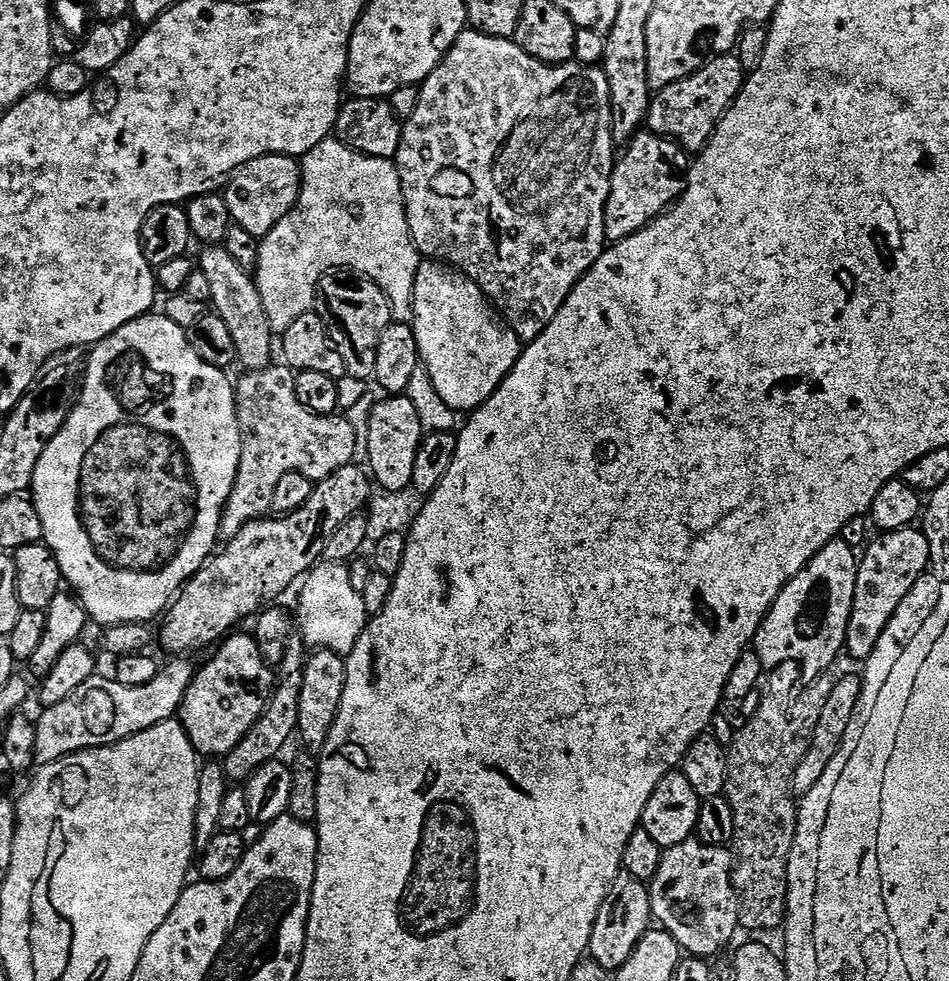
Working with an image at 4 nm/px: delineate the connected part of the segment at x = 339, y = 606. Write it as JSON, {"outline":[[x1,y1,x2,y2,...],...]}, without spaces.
{"outline":[[321,562,303,577,299,585,298,632,303,636,305,645,316,650,325,648,343,657,347,657,348,653,354,650,370,619,363,595,358,591,358,584,352,581,348,568,347,563]]}

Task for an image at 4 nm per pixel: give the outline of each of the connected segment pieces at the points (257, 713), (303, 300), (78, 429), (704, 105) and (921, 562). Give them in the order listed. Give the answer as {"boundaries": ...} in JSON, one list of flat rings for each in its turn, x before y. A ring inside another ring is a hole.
{"boundaries":[[[229,635,193,675,178,713,179,722,197,753,208,756,204,758,223,758,232,752,254,722,258,722,272,696,273,665,264,659,255,635,236,635]],[[329,138,318,142,318,146,314,146,314,150,310,150,300,160,300,193,296,199,296,204,290,210,290,214,286,214,286,218,282,218,282,222,278,222,278,226,274,226,274,230,270,230,270,234,266,234,259,241,260,257,256,260,256,272,254,268,254,279,258,290,262,294,262,306,266,306,266,318,270,322,273,333,283,334,290,325,298,318,302,318,302,314,313,311,316,307,316,293,320,287,320,279,327,272,333,270,351,270,360,273,362,276,368,277,378,285,386,294,386,298,392,307,393,321,402,324,412,323,412,299,414,298,414,278,416,271,422,259,416,250,415,244,412,242,410,234,410,226,406,218,406,210,404,209,404,195,402,194,402,186,400,185,400,175,396,169,395,163,386,158,374,158,367,156,361,152,356,152,352,148,348,148,341,140]],[[162,314,139,316,100,341,89,352,92,353,88,356,88,369,84,376,82,372,82,383,72,413,66,418,60,433,42,450,34,466,30,499,38,510,38,518,42,518,43,543,54,554,63,583,88,611,89,621,96,623,97,620,100,626,152,622,156,615,159,617,173,603,174,597,192,579,192,575,208,563,217,547,216,540,221,539,220,517,224,515,224,507,232,493,242,454,236,389,233,381,228,381,229,373,225,369,210,366,210,362,203,360,192,349,186,329,170,322,170,318]],[[716,54,712,61,701,63,700,69,670,86,659,89,648,105,647,131,673,140,685,153,699,154,716,133,720,120,728,113,736,95,744,89,746,69,736,54]],[[919,527,880,532,869,541,859,557,857,585,854,589,853,617,865,614,895,614,902,598,921,583,920,575,930,568,932,547]]]}

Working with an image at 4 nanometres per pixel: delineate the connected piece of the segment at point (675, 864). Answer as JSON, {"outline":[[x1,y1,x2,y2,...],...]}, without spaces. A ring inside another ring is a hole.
{"outline":[[696,838,667,849,660,857,658,874,650,882,648,893,655,923,680,943,681,949,692,958,713,958,732,939,740,928,740,897,732,882,734,856,727,847,701,844]]}

